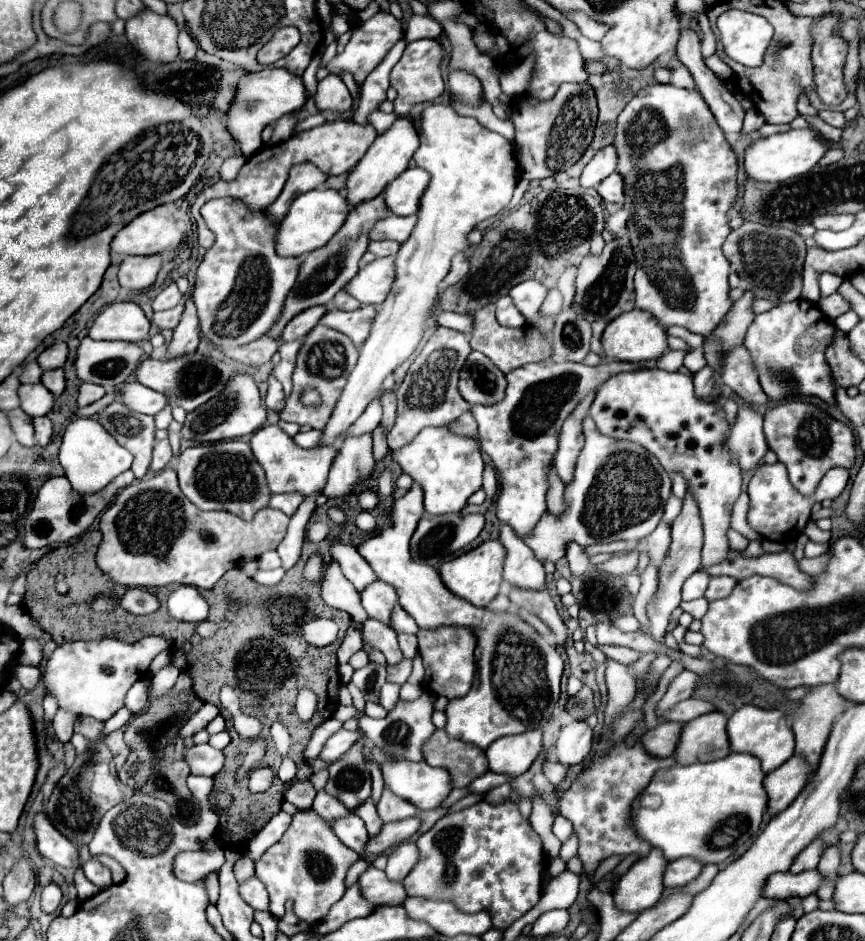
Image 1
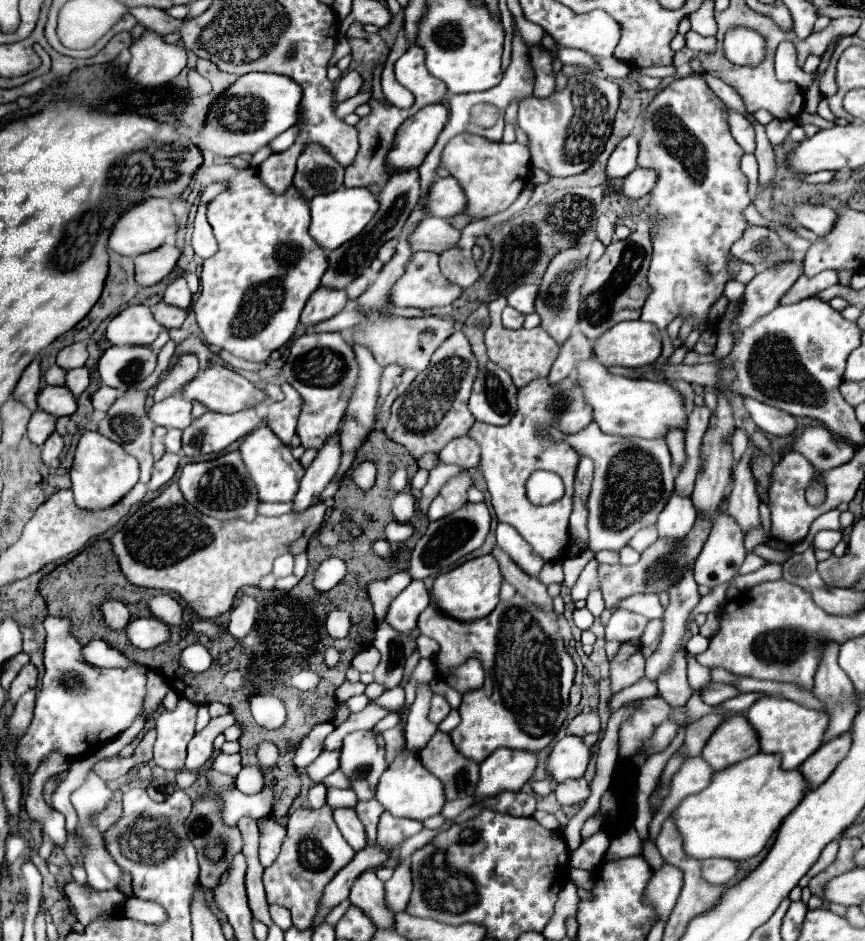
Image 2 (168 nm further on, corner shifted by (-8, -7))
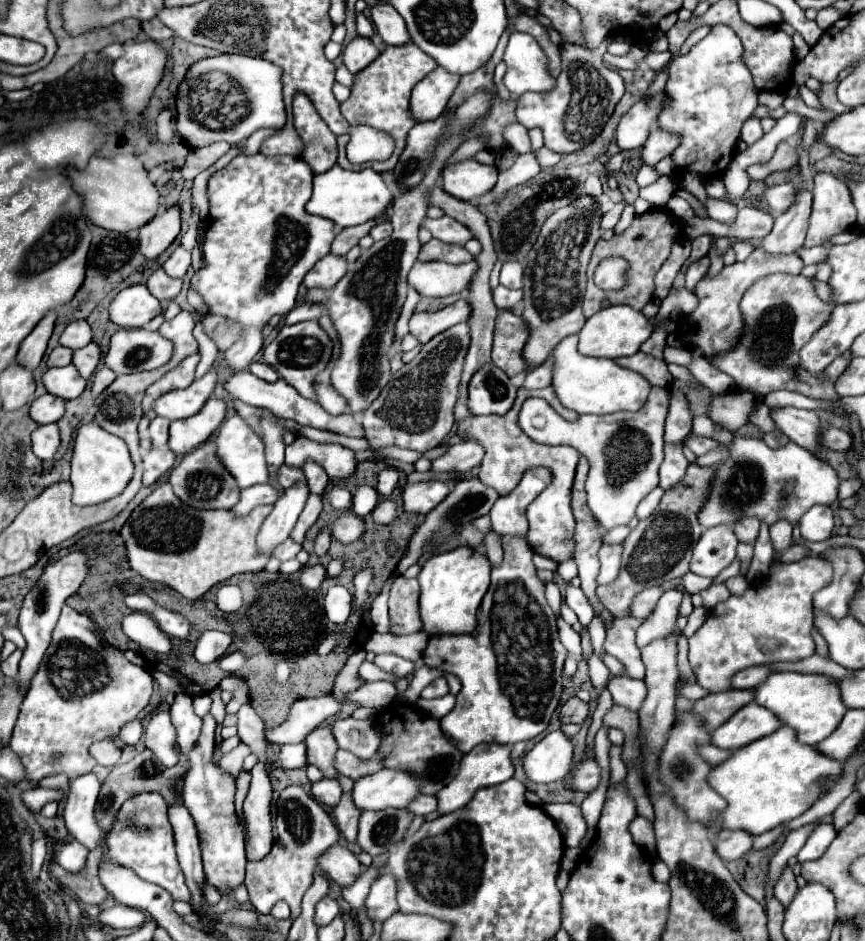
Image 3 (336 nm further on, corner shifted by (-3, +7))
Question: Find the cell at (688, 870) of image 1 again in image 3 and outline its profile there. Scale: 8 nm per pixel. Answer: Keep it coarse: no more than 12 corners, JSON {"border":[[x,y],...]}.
{"border":[[721,831],[713,847],[723,861],[735,861],[753,847],[743,831]]}

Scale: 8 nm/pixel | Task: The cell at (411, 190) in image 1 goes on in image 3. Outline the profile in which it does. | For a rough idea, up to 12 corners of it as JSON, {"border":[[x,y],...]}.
{"border":[[473,159],[441,173],[445,193],[461,201],[485,195],[497,169]]}

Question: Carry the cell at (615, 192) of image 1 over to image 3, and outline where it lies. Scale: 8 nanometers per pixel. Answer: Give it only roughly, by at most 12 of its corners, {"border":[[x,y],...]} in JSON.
{"border":[[655,129],[643,145],[643,165],[673,153],[679,137]]}

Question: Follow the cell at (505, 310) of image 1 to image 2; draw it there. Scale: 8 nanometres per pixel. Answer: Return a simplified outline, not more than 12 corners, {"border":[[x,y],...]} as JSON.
{"border":[[506,307],[502,323],[508,329],[520,329],[524,315],[514,307]]}

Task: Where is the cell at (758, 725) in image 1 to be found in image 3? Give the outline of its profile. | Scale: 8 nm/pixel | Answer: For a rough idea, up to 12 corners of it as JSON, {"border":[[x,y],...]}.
{"border":[[771,673],[753,689],[799,743],[817,745],[847,707],[825,675]]}

